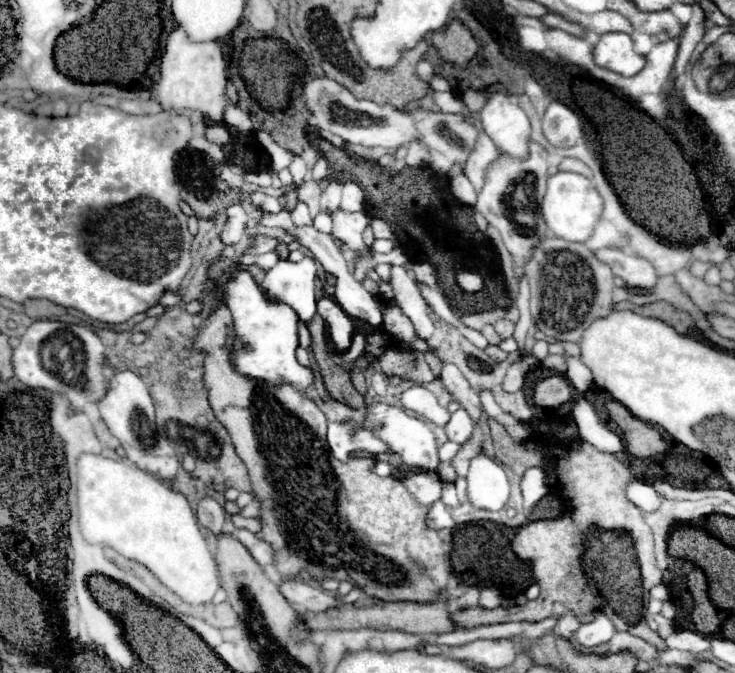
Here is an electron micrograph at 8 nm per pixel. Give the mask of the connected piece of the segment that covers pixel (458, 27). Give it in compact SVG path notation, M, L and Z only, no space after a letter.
M456 19L450 21L442 31L434 33L432 45L446 61L456 65L466 65L472 57L476 57L480 47L472 33Z

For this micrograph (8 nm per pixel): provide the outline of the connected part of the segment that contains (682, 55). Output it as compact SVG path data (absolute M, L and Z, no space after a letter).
M694 5L692 19L690 19L690 23L686 25L686 29L684 29L684 33L680 37L680 47L678 47L678 57L676 57L676 65L674 65L674 75L672 77L676 77L676 73L678 75L684 73L684 67L686 67L696 43L700 43L702 37L704 37L704 21L706 21L706 15L704 15L702 7Z

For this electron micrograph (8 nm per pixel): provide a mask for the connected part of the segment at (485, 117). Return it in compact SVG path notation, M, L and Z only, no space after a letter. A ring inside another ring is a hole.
M494 91L480 111L480 121L498 151L514 159L524 159L528 155L530 121L510 95Z

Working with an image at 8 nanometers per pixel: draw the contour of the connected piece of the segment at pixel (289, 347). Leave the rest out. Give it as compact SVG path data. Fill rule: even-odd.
M230 267L230 279L224 281L224 295L228 297L228 309L232 311L236 325L236 347L234 347L234 365L246 377L256 377L266 383L290 383L298 389L306 389L312 385L312 371L302 367L294 351L298 347L296 323L298 315L292 307L268 299L254 283L248 271L240 271L238 267ZM250 345L250 349L244 349Z

